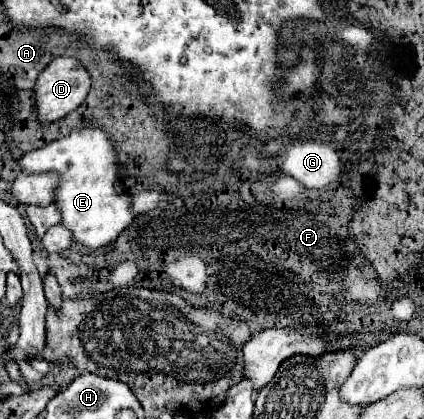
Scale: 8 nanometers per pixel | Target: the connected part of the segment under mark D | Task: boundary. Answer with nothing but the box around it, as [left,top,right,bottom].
[35,57,91,123]

